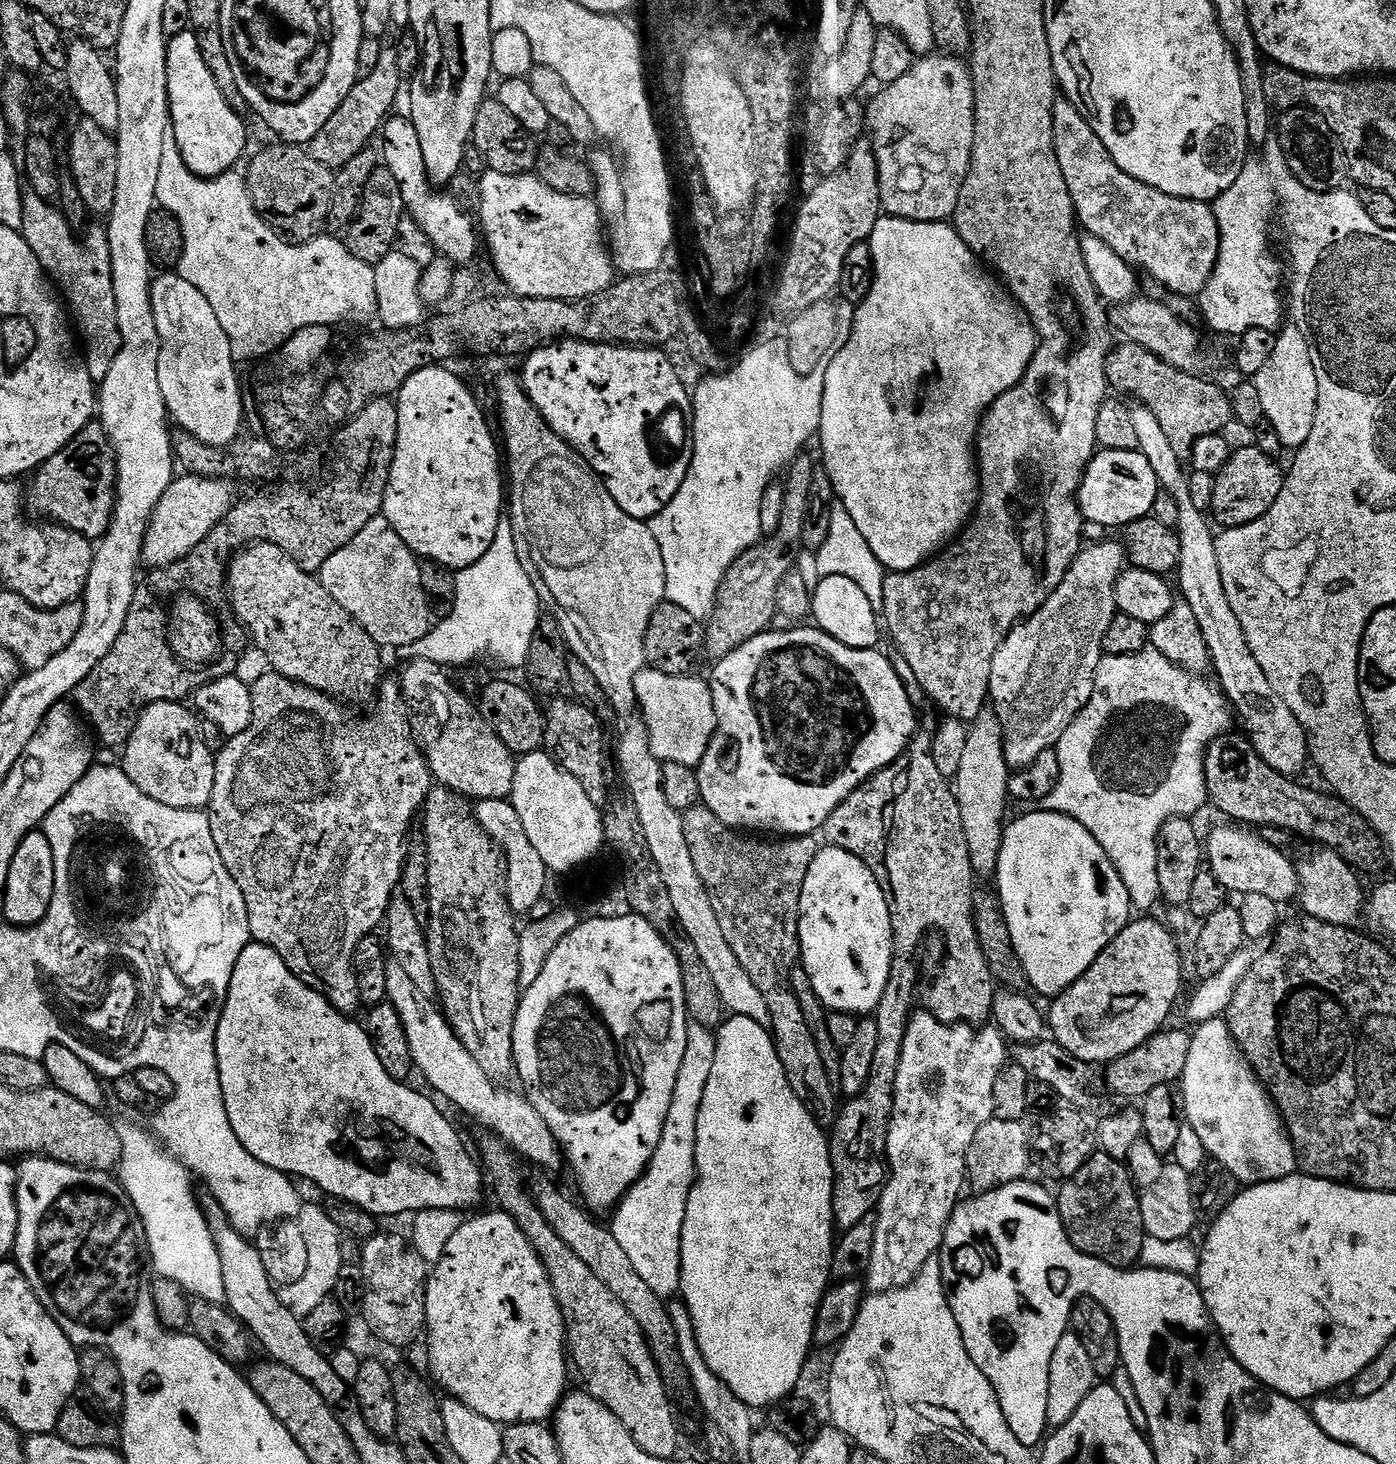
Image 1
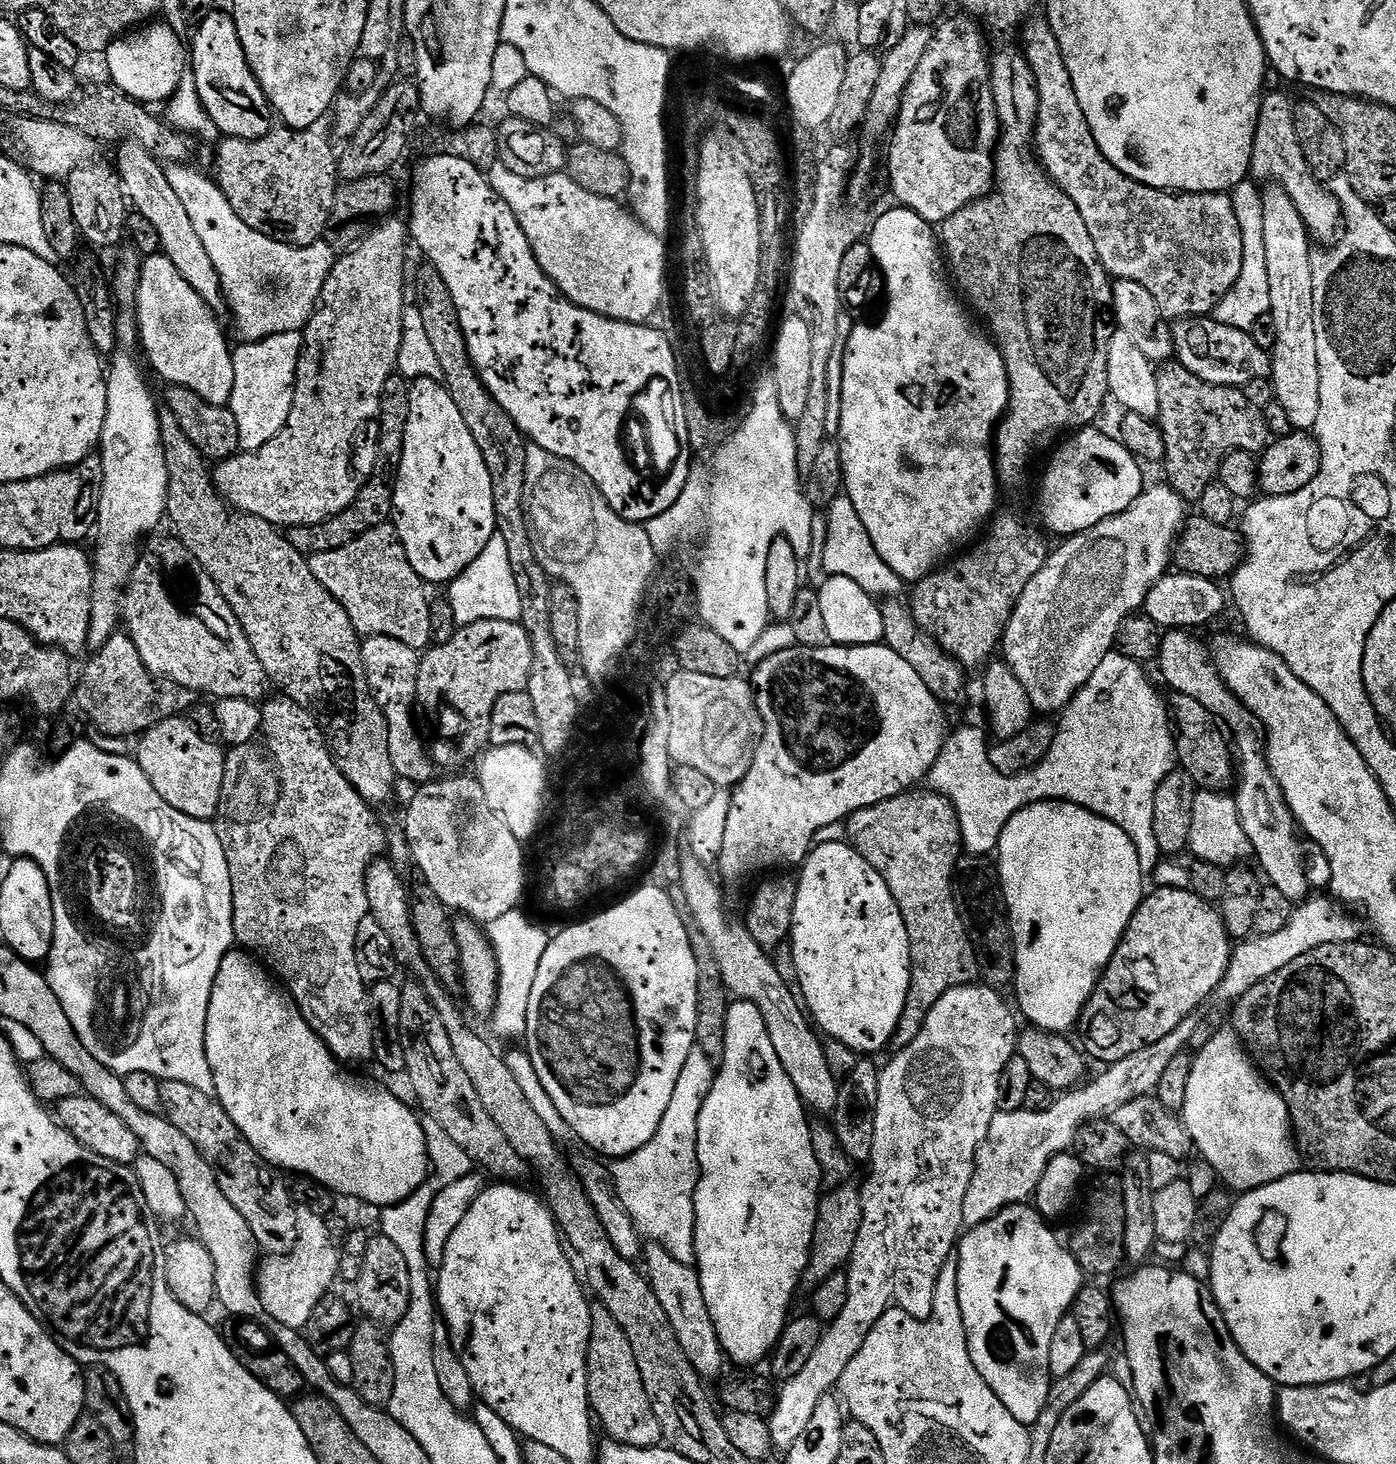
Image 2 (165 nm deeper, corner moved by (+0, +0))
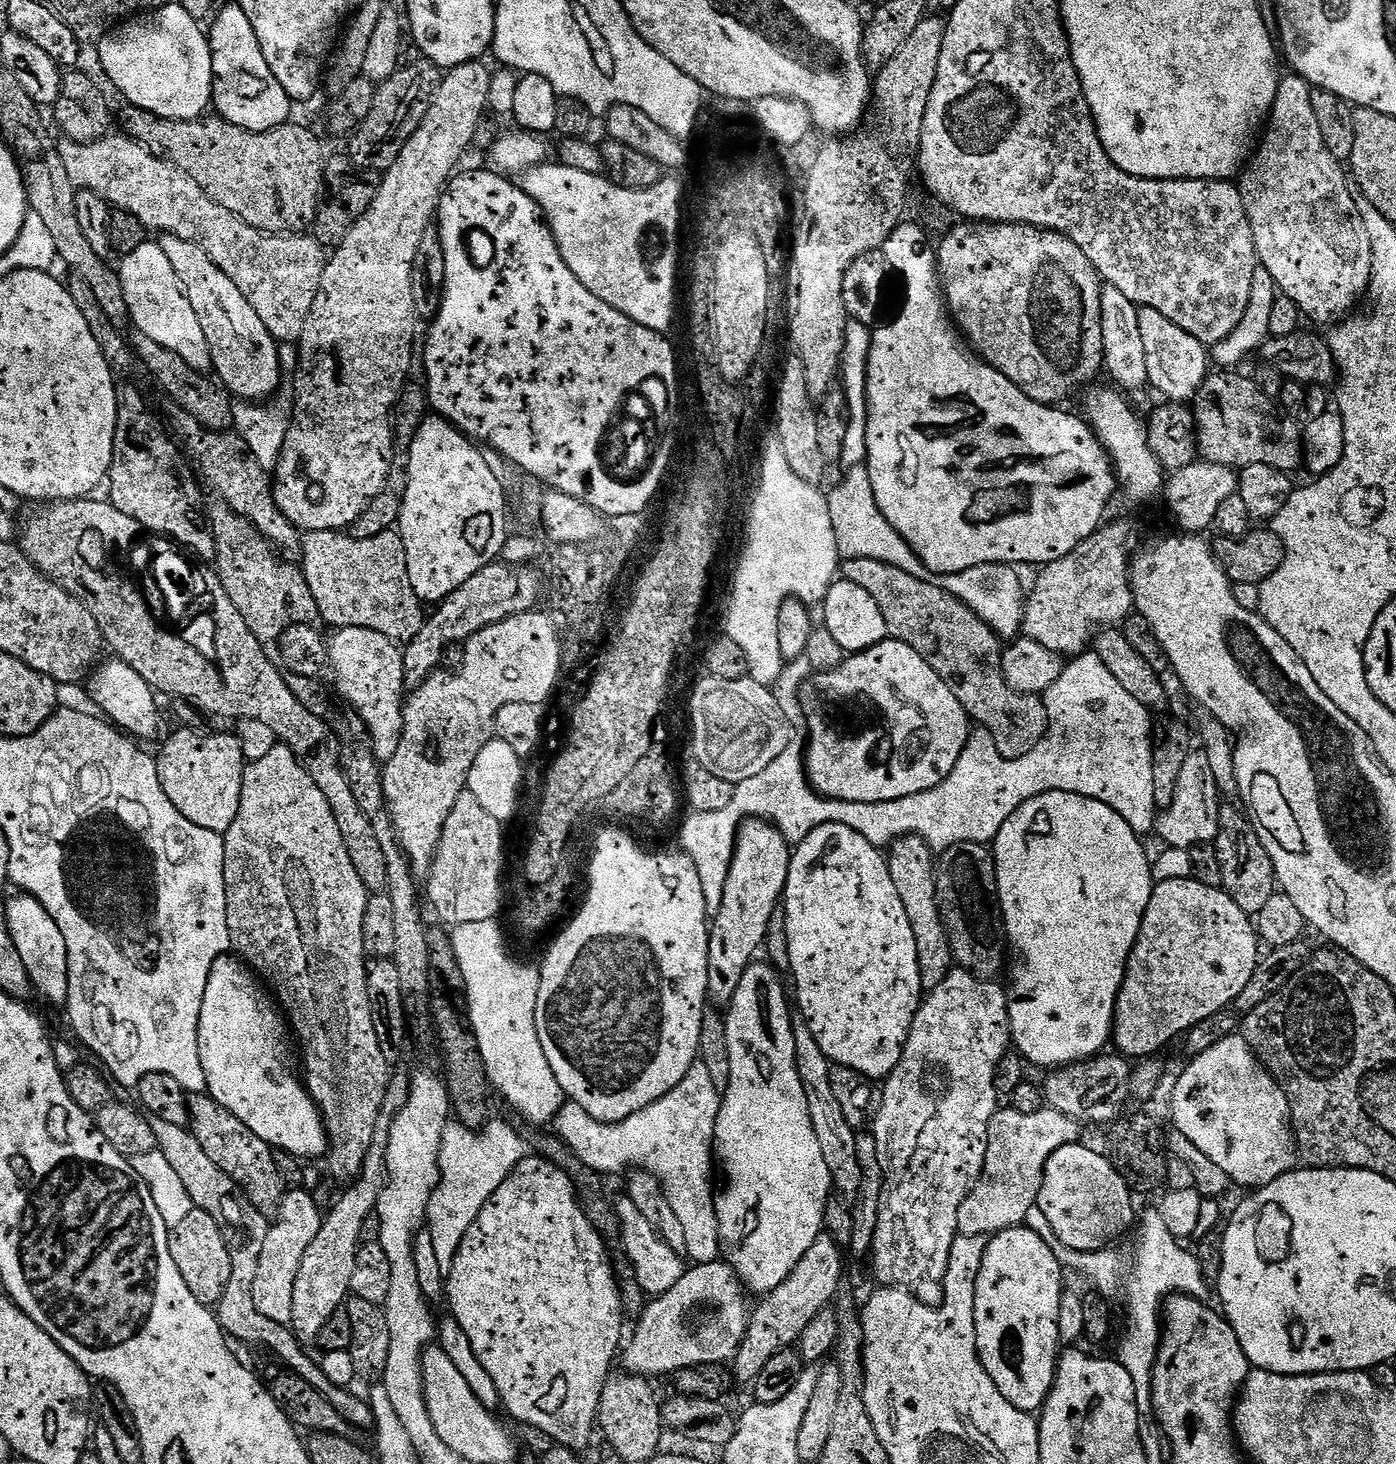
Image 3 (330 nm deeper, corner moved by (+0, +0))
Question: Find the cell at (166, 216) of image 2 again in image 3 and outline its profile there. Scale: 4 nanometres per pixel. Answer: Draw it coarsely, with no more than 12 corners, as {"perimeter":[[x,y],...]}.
{"perimeter":[[158,243],[241,401],[280,384],[281,345],[202,246]]}

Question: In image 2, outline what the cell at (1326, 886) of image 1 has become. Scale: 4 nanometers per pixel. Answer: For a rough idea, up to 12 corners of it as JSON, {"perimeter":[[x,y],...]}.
{"perimeter":[[1188,630],[1160,637],[1172,692],[1234,745],[1234,799],[1254,860],[1290,901],[1309,892],[1302,836],[1261,733]]}

